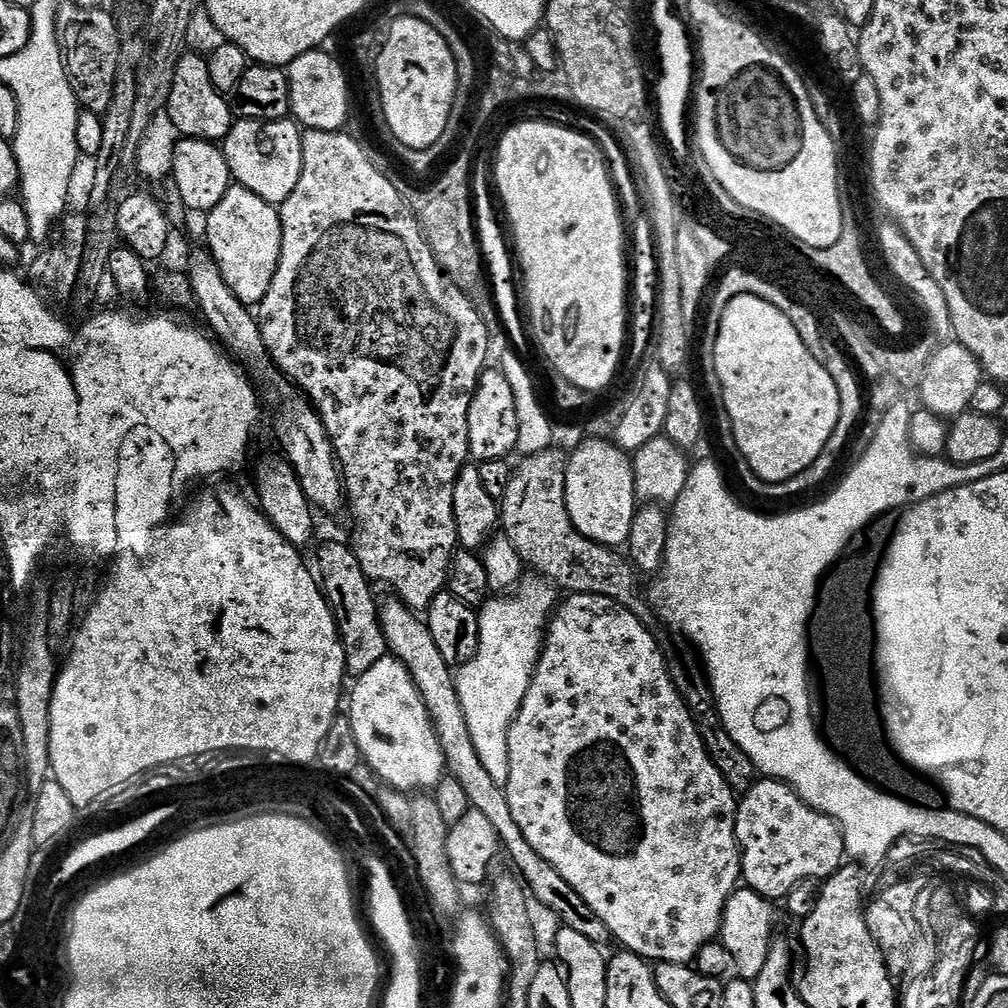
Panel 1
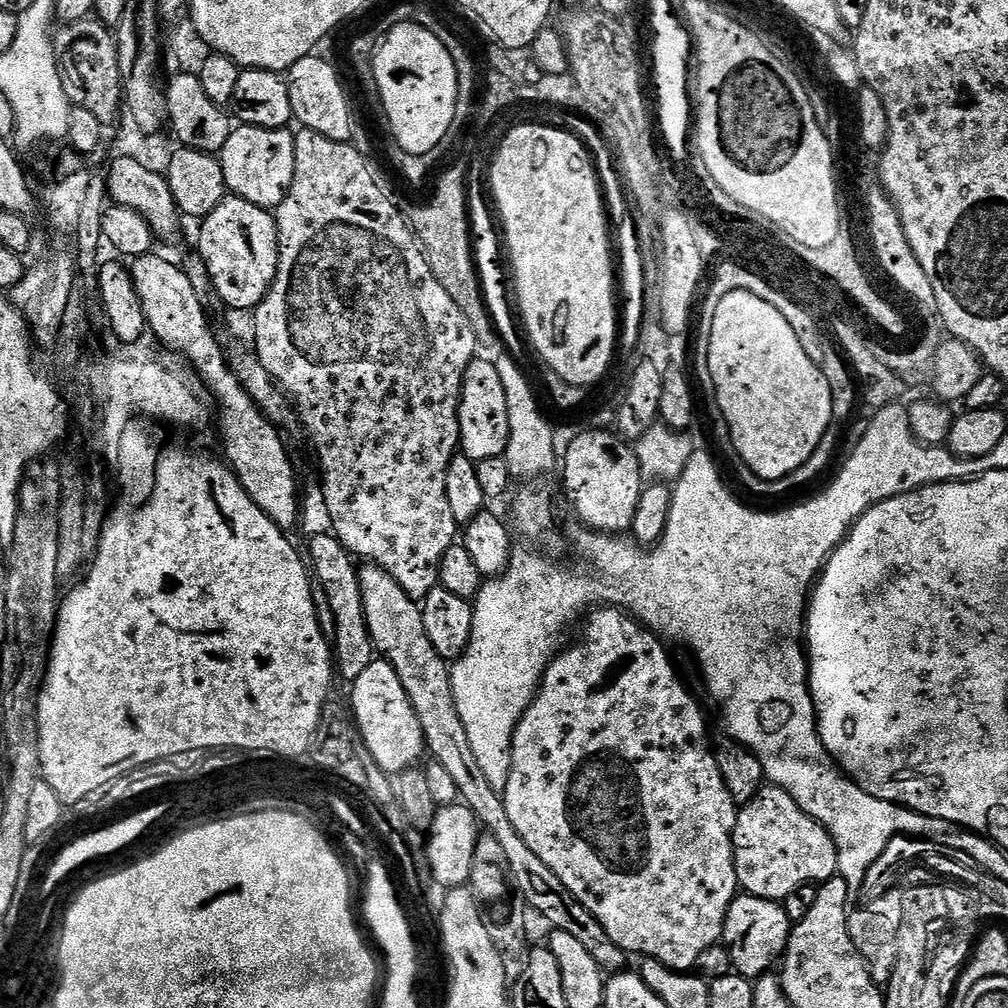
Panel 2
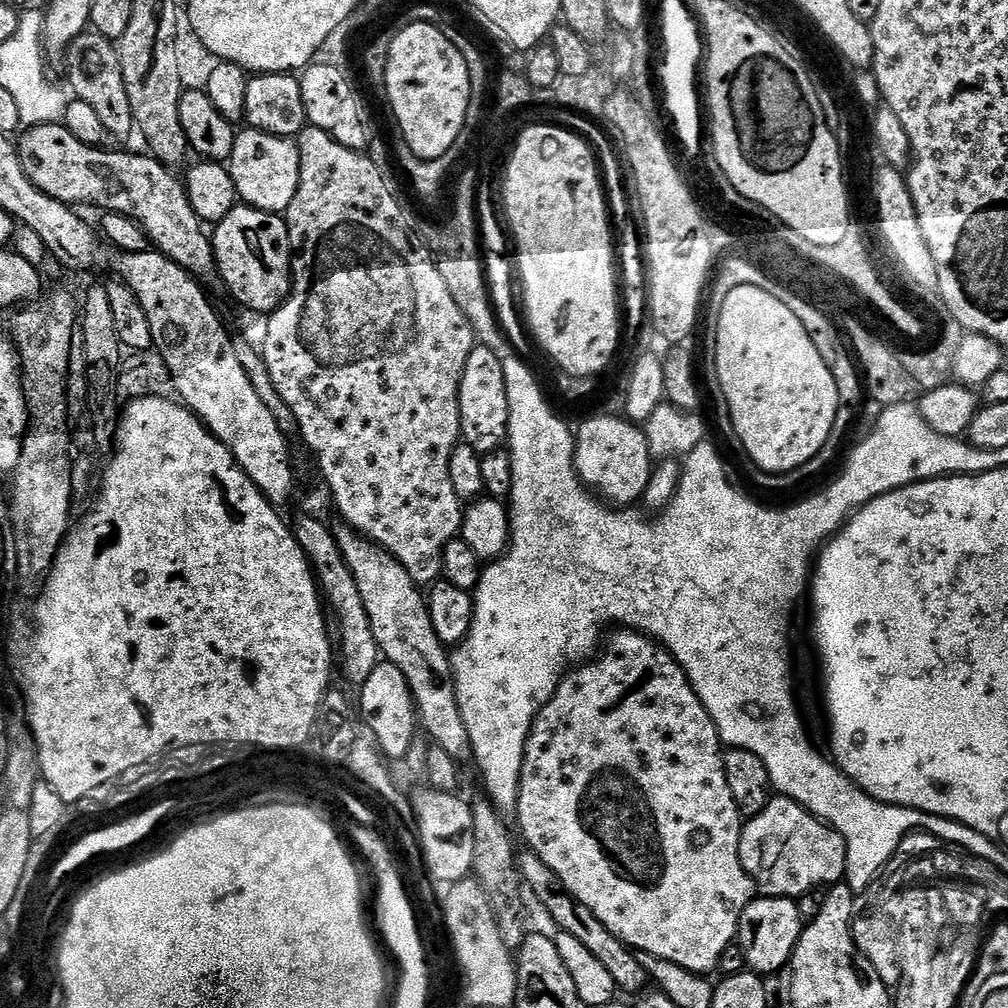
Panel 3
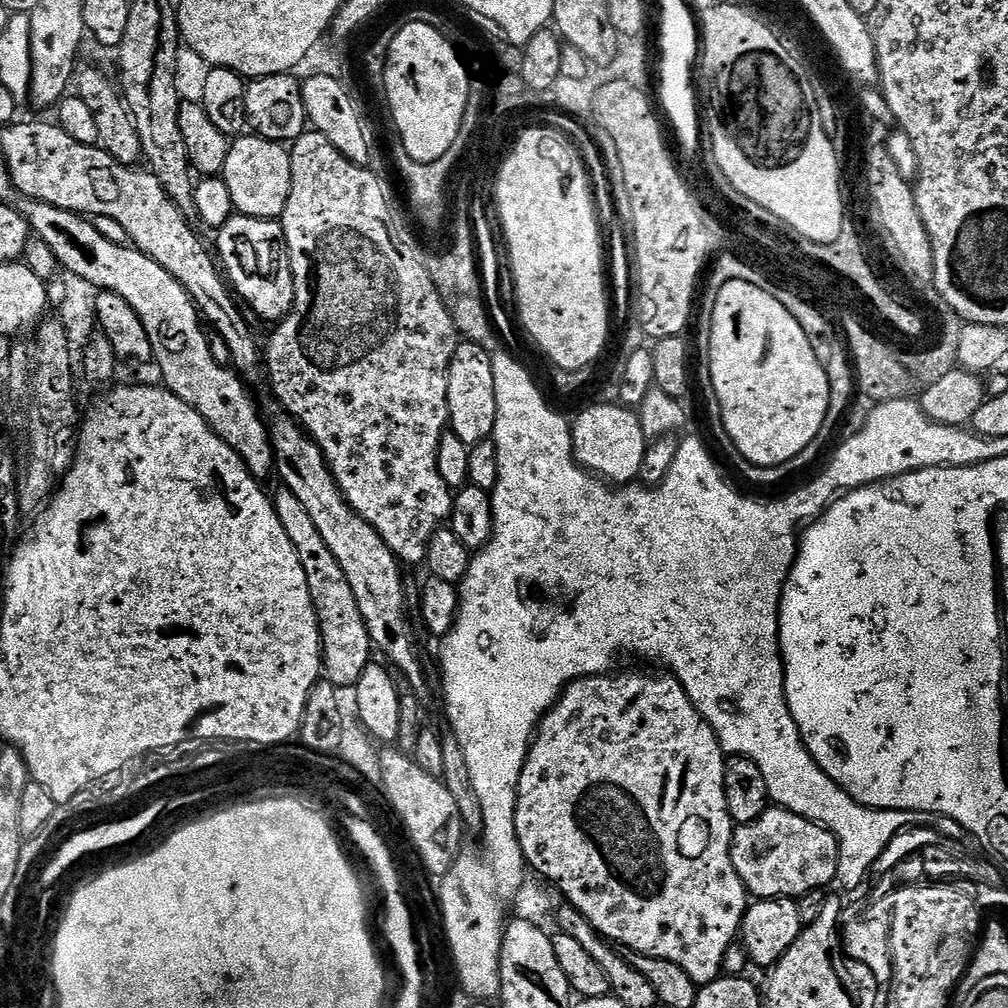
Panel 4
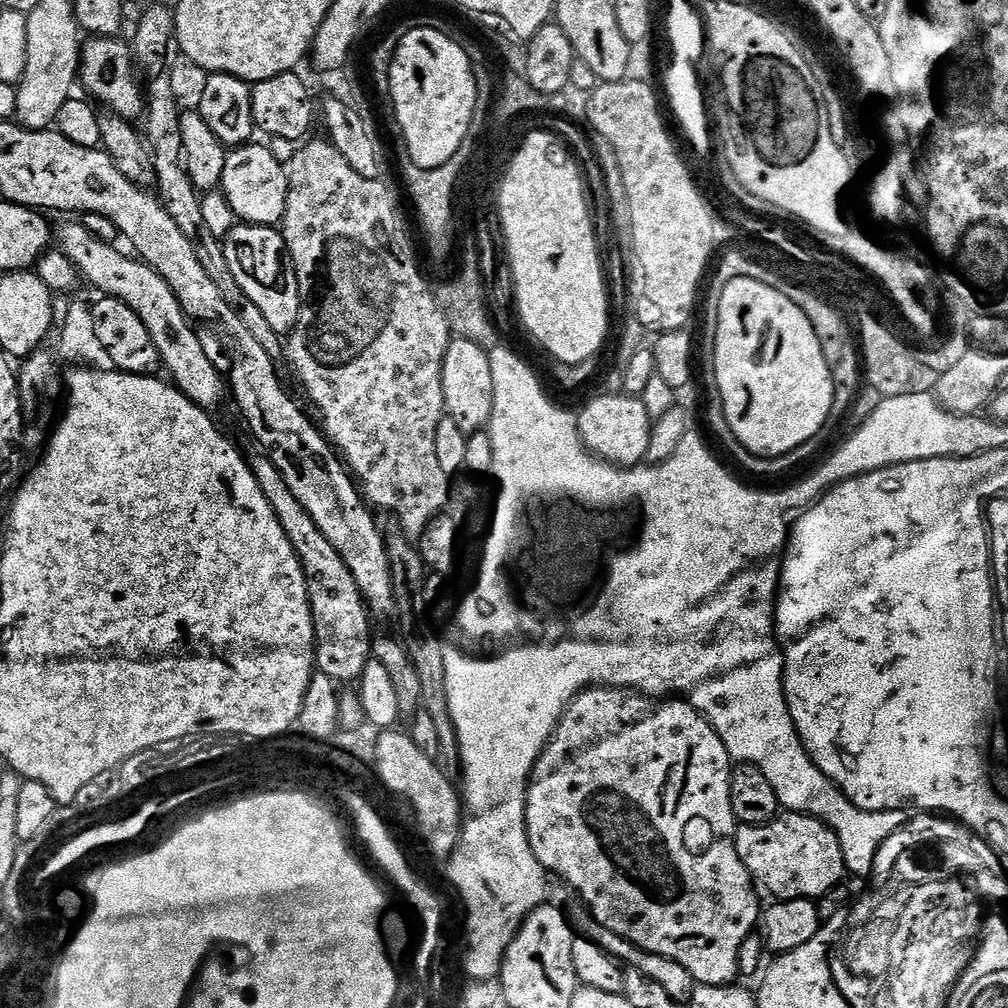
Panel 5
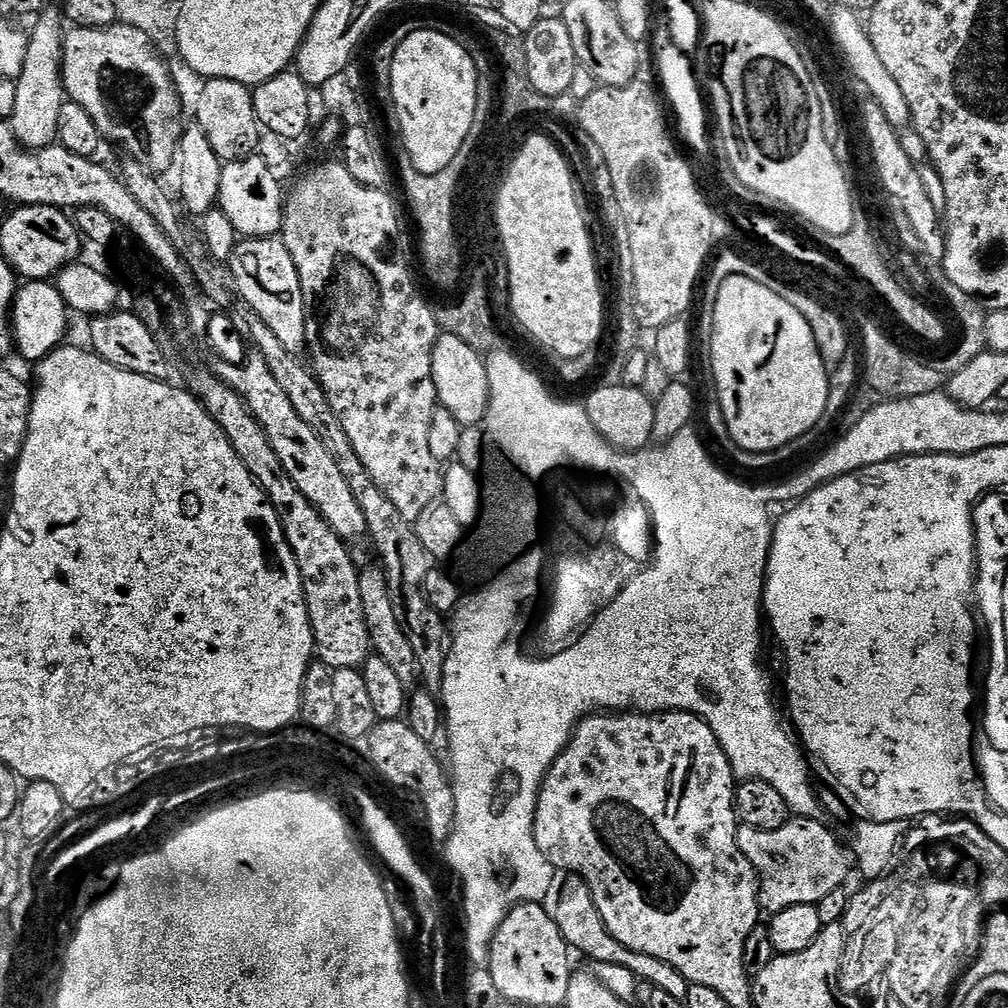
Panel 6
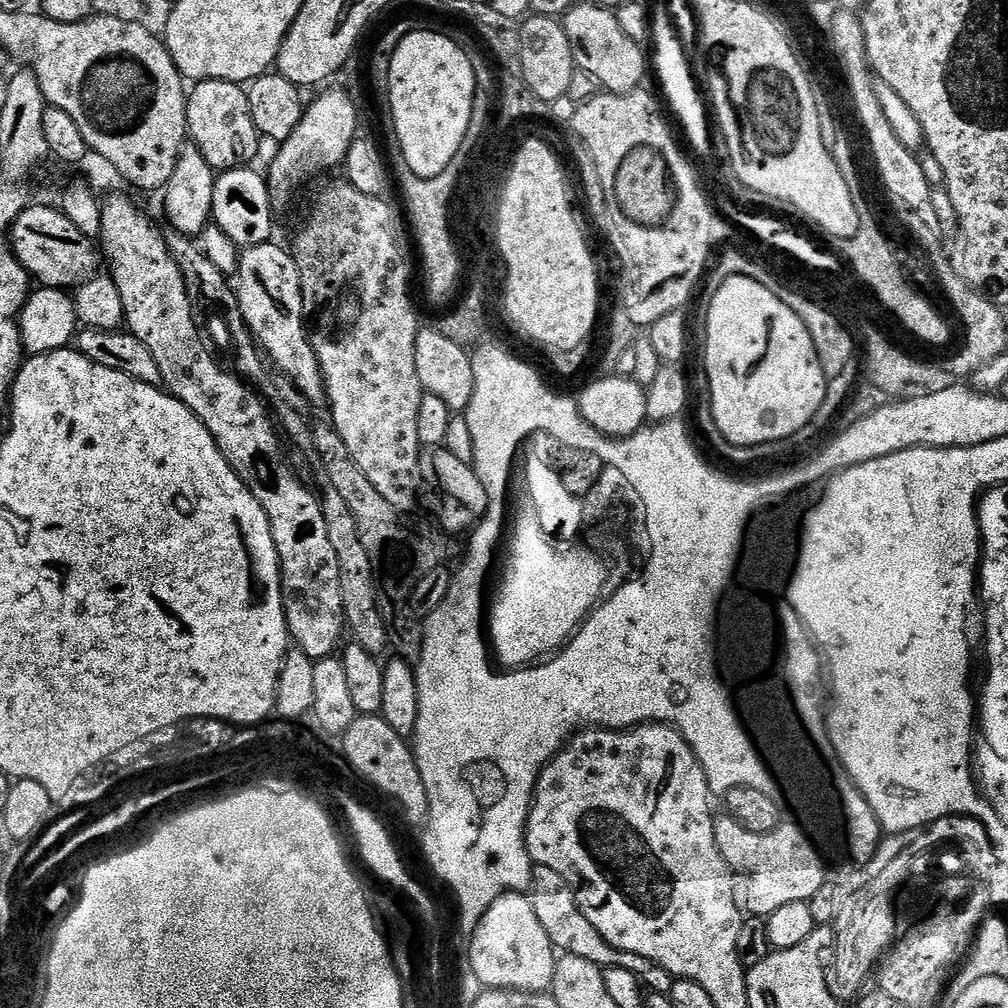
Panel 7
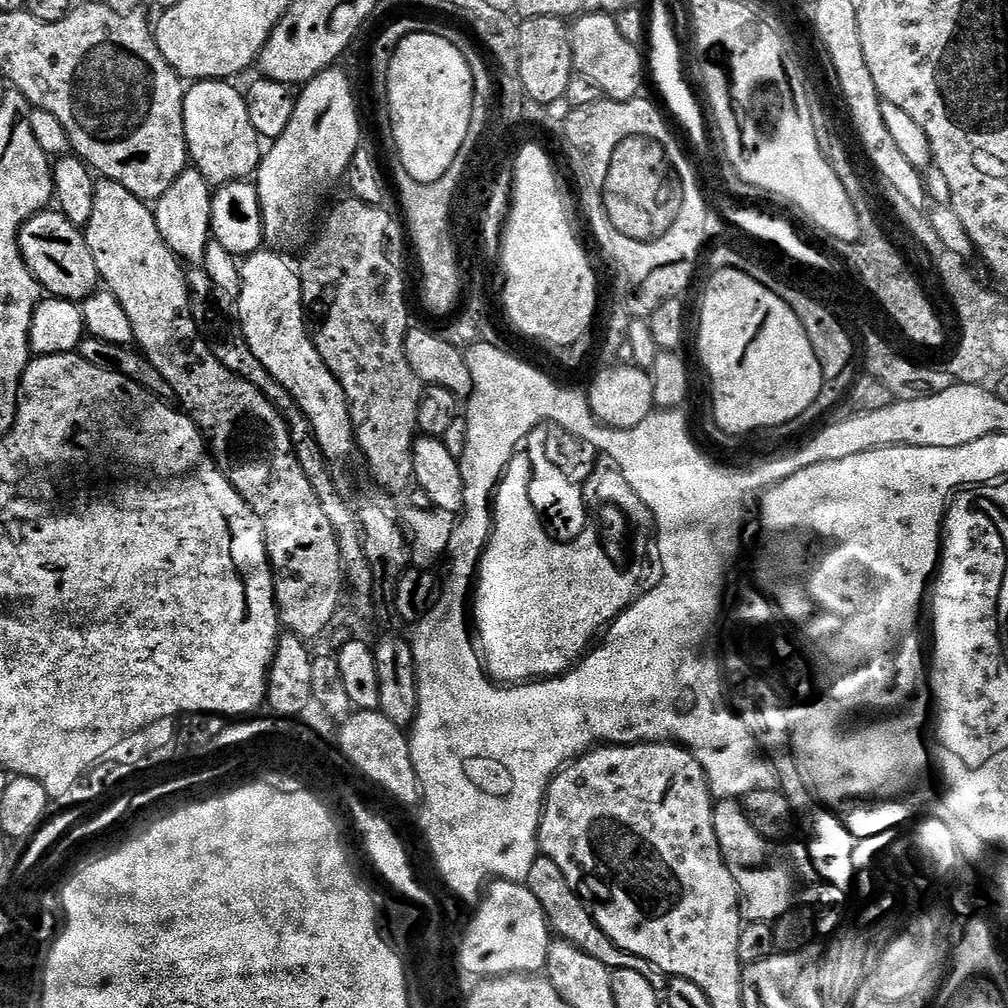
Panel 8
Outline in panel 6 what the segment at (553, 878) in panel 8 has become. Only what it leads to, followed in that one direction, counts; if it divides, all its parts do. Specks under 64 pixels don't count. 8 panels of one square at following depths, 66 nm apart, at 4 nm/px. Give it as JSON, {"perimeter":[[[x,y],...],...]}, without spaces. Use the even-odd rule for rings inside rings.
{"perimeter":[[[560,904],[557,908],[554,908],[554,919],[558,930],[562,934],[562,938],[568,943],[568,947],[573,953],[581,952],[586,959],[592,960],[591,962],[596,964],[626,966],[626,970],[630,970],[630,974],[634,974],[637,981],[658,986],[658,990],[666,990],[666,994],[672,995],[673,998],[678,998],[682,1001],[686,998],[690,987],[689,982],[685,976],[678,974],[678,970],[674,970],[674,966],[670,966],[653,956],[638,954],[634,950],[622,946],[606,930],[606,926],[600,916],[595,914],[584,916],[582,905],[576,904],[573,908],[567,908],[566,905]]]}

